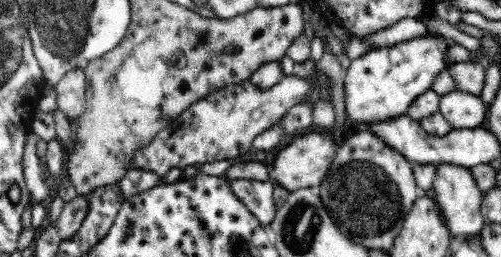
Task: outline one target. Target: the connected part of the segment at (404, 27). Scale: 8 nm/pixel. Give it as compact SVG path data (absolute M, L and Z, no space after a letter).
M402 18L398 24L390 26L390 28L386 28L386 30L375 32L373 35L364 37L364 39L374 44L374 49L377 49L394 46L398 43L408 42L410 40L426 38L431 34L422 20L416 18Z

